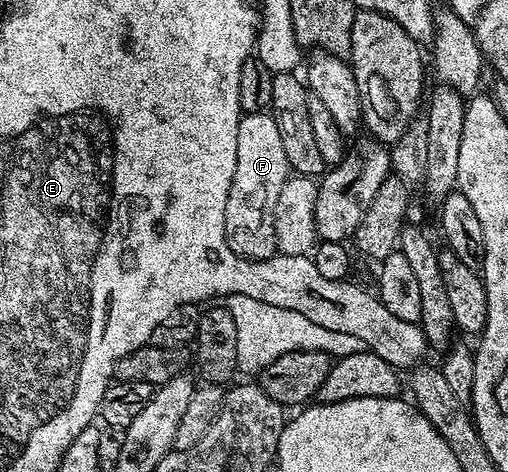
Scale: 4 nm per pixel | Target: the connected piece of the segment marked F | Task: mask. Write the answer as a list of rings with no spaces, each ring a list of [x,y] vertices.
[[[244,114],[236,141],[236,169],[224,206],[224,233],[232,251],[243,259],[257,262],[276,254],[274,233],[275,205],[291,168],[283,148],[283,139],[272,114]]]

